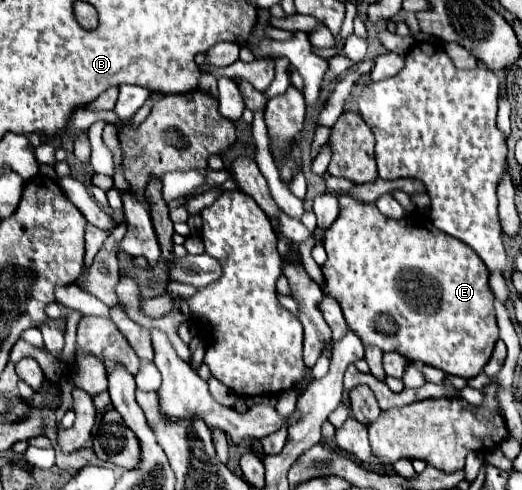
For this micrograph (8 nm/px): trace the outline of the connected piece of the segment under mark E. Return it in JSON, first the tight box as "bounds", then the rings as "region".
{"bounds":[320,194,500,380],"region":[[[348,194],[338,196],[338,202],[340,214],[322,240],[328,258],[320,266],[324,276],[320,288],[338,300],[348,328],[360,334],[364,346],[376,346],[382,352],[394,350],[412,362],[422,362],[466,380],[480,374],[500,336],[494,294],[488,286],[488,268],[476,252],[464,242],[436,230],[424,214],[392,220],[382,216],[374,204],[364,204]]]}

